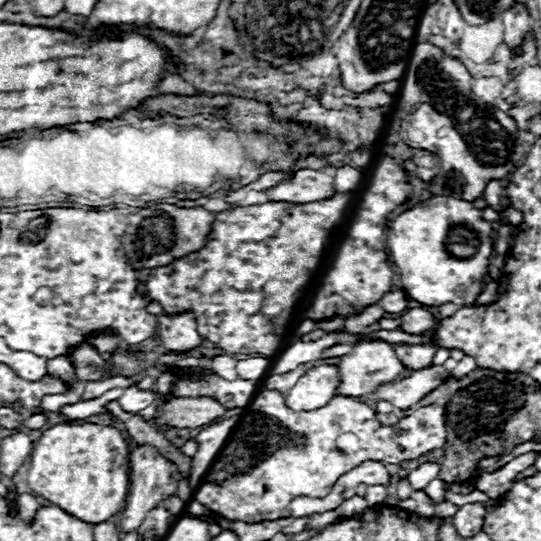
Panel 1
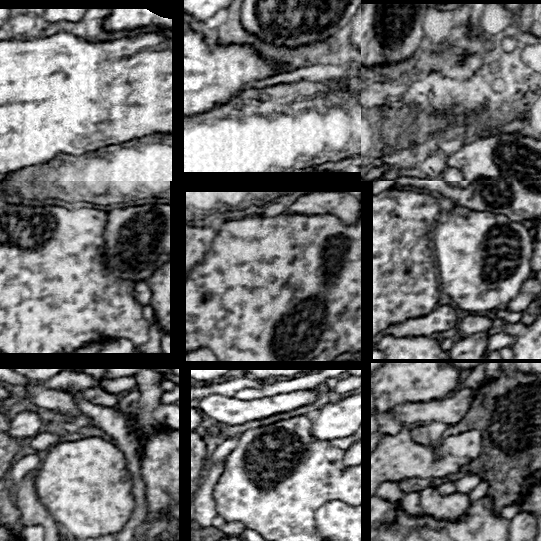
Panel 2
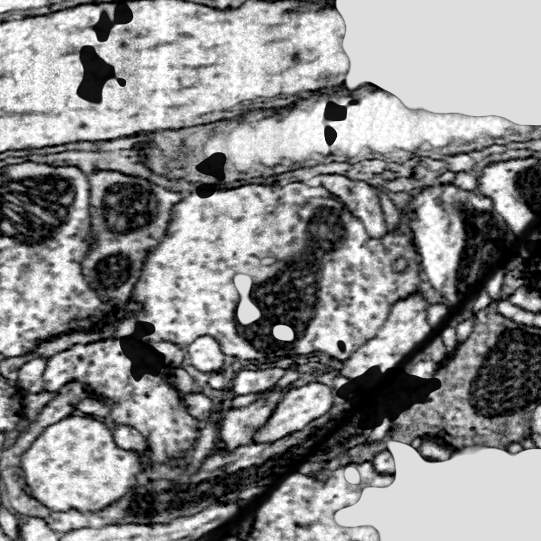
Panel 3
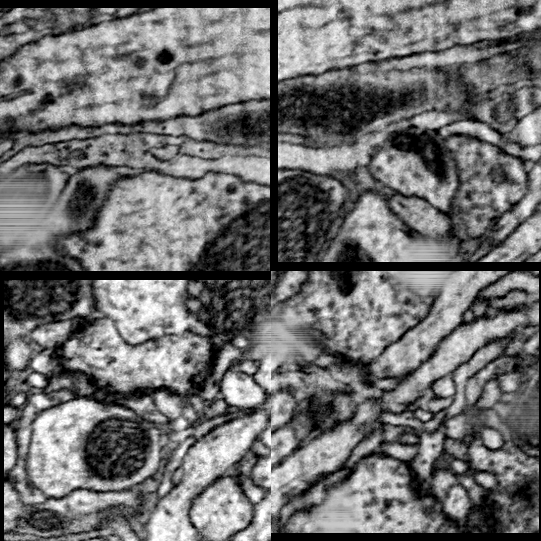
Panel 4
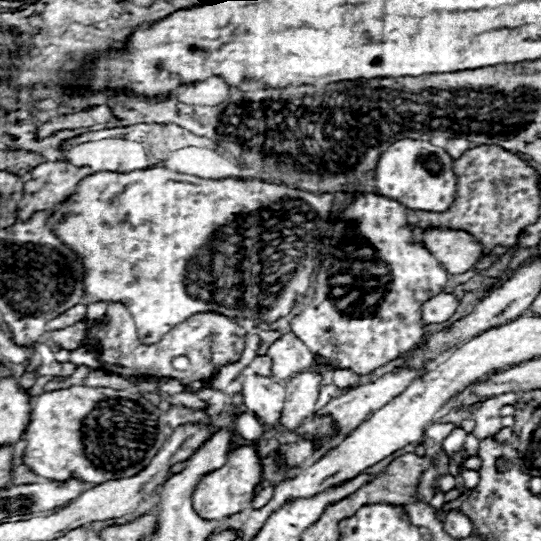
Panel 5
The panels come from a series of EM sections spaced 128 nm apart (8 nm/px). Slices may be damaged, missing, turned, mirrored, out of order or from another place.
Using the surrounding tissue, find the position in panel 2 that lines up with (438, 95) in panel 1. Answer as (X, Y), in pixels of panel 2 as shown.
(465, 115)

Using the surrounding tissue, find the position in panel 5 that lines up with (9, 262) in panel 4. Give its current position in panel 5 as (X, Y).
(25, 247)

